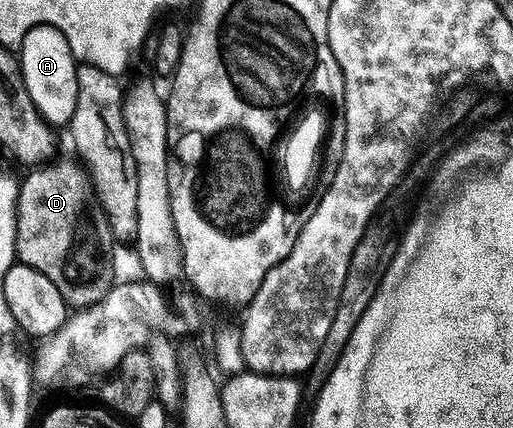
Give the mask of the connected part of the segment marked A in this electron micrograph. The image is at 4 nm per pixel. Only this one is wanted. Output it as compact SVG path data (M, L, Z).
M42 23L39 27L30 27L23 35L23 46L17 58L20 67L23 68L25 89L29 89L29 97L35 102L44 119L52 125L70 124L77 105L79 67L66 37L47 23Z

